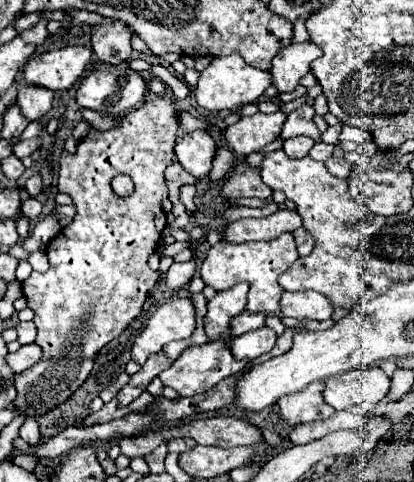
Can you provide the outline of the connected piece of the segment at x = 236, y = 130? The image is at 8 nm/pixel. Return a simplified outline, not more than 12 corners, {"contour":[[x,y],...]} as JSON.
{"contour":[[258,111],[226,127],[236,155],[278,139],[286,115]]}

